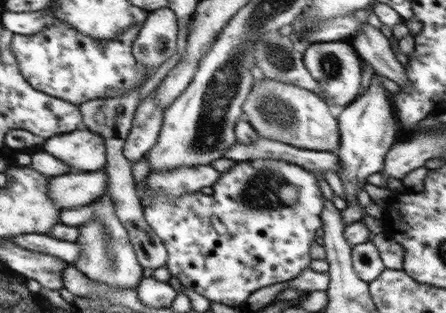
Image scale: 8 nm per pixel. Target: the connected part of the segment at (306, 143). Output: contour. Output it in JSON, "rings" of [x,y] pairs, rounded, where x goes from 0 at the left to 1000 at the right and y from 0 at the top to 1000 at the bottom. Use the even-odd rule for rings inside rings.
{"rings":[[[605,249],[572,256],[540,351],[581,438],[700,482],[753,486],[760,470],[758,390],[740,358],[740,332],[679,278]]]}

